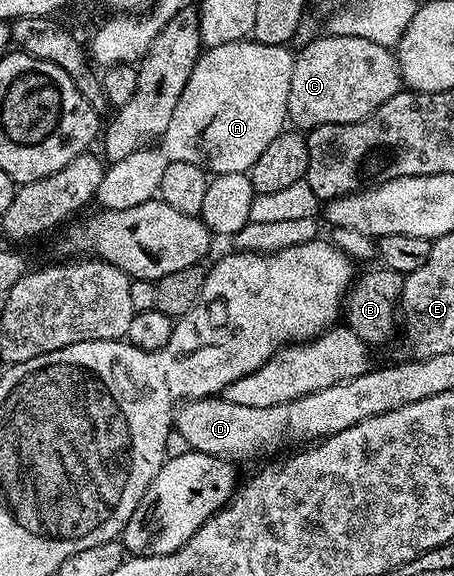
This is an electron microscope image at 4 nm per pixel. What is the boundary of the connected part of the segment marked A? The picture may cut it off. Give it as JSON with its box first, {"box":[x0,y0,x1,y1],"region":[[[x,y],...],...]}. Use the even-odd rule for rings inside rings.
{"box":[97,39,295,209],"region":[[[255,39],[203,50],[184,91],[180,91],[168,131],[158,138],[156,147],[132,151],[125,159],[106,165],[97,204],[102,209],[123,209],[155,200],[168,163],[196,163],[214,175],[249,174],[268,143],[288,125],[288,90],[292,88],[295,58],[288,50],[287,46],[262,44]]]}

